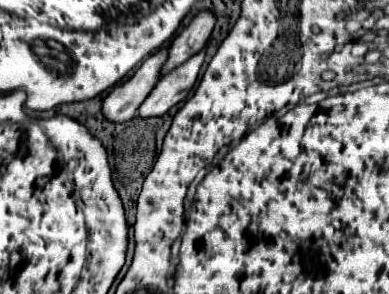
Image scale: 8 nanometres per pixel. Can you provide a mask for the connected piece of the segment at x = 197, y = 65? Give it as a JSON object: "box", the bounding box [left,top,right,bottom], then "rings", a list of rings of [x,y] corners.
{"box":[139,47,207,117],"rings":[[[203,47],[191,59],[187,59],[185,63],[181,63],[167,75],[163,75],[161,81],[151,91],[151,95],[139,107],[139,115],[141,117],[165,115],[173,105],[183,101],[199,77],[201,65],[205,61],[205,51],[207,51],[207,47]]]}

